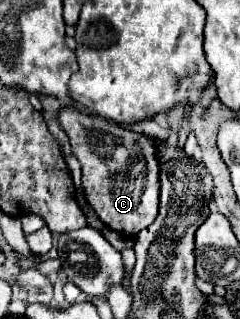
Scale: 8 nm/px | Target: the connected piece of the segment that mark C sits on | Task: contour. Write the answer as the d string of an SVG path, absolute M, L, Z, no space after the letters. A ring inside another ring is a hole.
M77 107L59 109L57 121L71 141L73 155L81 163L85 195L103 223L125 237L133 237L137 231L149 227L159 211L157 199L161 163L157 141L101 117L85 115Z

